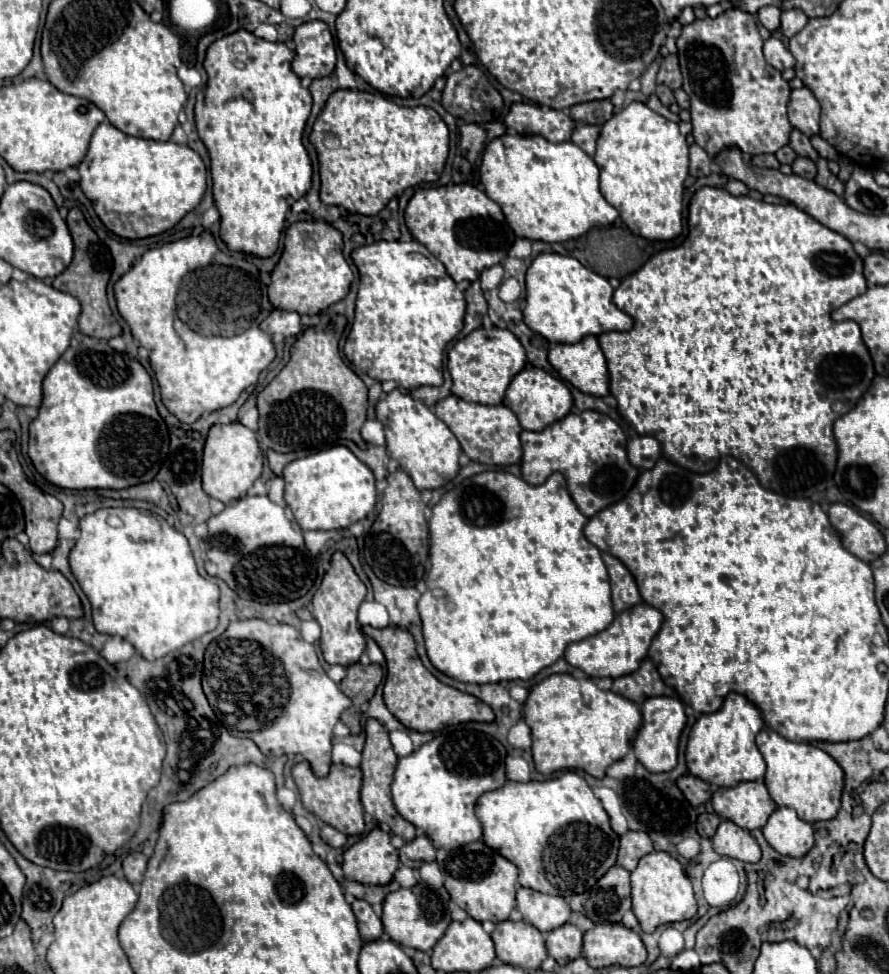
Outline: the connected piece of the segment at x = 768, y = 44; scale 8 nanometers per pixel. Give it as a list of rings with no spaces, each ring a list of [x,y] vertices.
[[[777,38],[765,40],[763,56],[777,70],[785,70],[785,68],[793,68],[795,66],[795,58],[791,56],[791,52]]]

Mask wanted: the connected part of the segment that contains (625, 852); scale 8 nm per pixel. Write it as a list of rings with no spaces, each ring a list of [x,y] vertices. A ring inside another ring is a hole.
[[[625,832],[621,836],[621,848],[619,848],[619,856],[617,856],[617,864],[623,866],[625,870],[633,872],[637,862],[645,856],[653,852],[653,842],[645,832]]]

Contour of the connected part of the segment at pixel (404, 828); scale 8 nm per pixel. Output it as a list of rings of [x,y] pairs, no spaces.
[[[369,718],[365,724],[365,748],[361,752],[363,760],[361,760],[361,770],[363,770],[363,786],[361,786],[361,804],[363,810],[371,816],[375,816],[381,824],[389,826],[389,830],[397,836],[401,836],[405,842],[411,842],[415,838],[415,826],[411,822],[407,822],[405,818],[401,818],[401,814],[395,810],[393,802],[391,802],[391,780],[393,780],[393,772],[397,766],[397,756],[393,752],[393,746],[389,742],[389,734],[385,732],[385,728],[381,726],[381,722],[377,722],[375,718]]]

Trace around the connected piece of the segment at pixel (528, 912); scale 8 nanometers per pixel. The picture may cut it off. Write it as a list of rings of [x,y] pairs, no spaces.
[[[521,886],[517,888],[517,910],[523,916],[523,922],[535,926],[541,932],[563,926],[571,916],[571,908],[561,896],[541,894]]]

